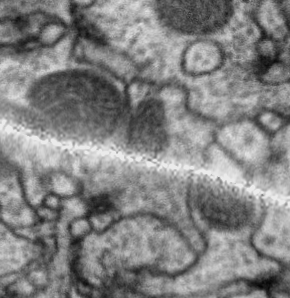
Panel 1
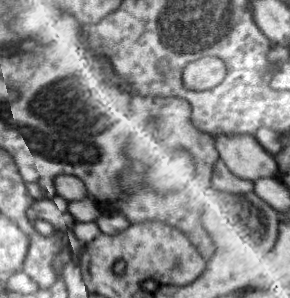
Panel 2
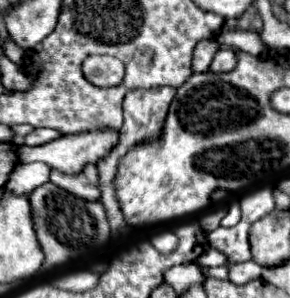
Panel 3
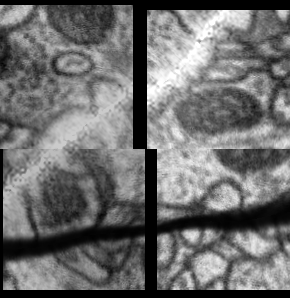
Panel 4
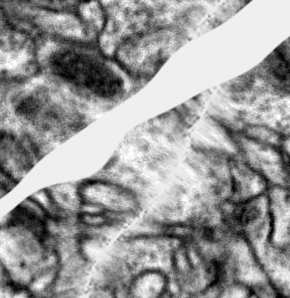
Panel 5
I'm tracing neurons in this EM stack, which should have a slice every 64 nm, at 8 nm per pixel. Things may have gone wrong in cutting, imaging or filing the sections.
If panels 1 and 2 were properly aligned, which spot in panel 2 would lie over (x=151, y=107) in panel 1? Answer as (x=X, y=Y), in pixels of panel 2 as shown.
(x=157, y=120)

